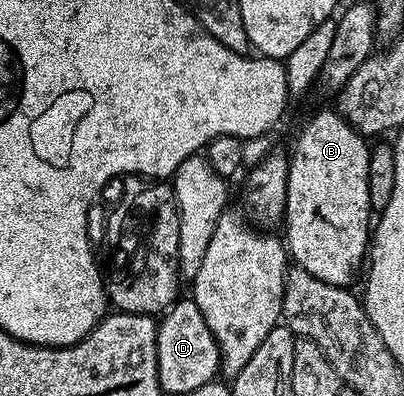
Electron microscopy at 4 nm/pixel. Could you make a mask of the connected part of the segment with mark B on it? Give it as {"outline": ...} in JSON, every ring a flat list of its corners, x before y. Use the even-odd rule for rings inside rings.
{"outline":[[336,110,317,112,297,132,293,152,288,153,287,202,283,221,283,240,288,255,296,267,315,274,328,284,340,288,352,285,352,280,362,271,367,260,367,249,371,243,371,209,367,194,367,166,371,151,366,137,356,130]]}

